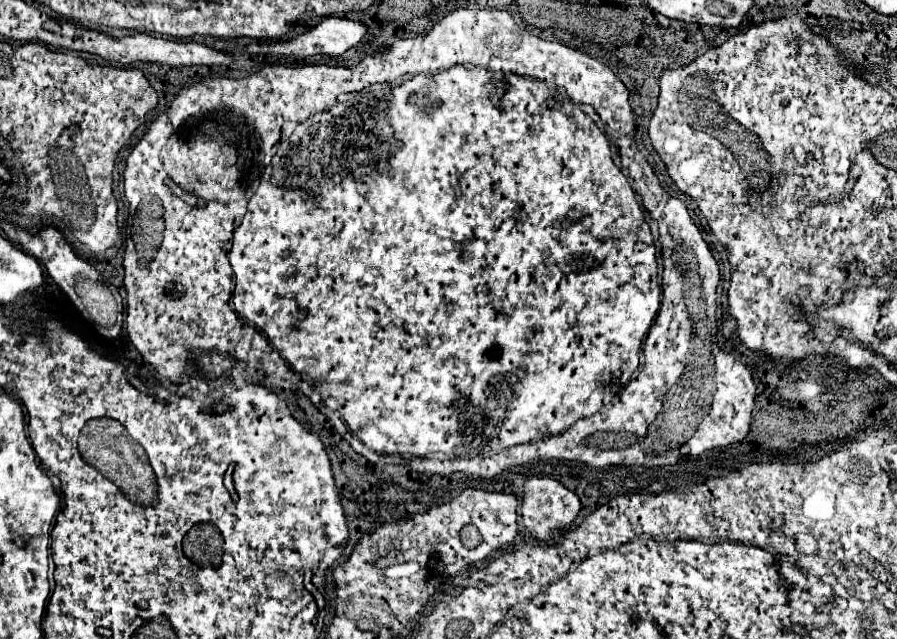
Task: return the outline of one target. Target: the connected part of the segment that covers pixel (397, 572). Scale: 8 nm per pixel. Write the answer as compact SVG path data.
M416 560L385 567L383 568L383 574L385 574L385 584L387 584L387 578L391 578L391 580L401 580L401 582L405 581L403 584L407 584L407 578L417 572L418 569L419 564Z

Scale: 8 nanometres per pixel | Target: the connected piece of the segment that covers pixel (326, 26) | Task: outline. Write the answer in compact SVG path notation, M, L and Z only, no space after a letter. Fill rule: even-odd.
M329 16L303 36L297 36L289 42L281 42L281 52L285 56L297 56L297 58L305 58L311 54L341 56L351 46L359 44L367 32L369 28L363 22Z

